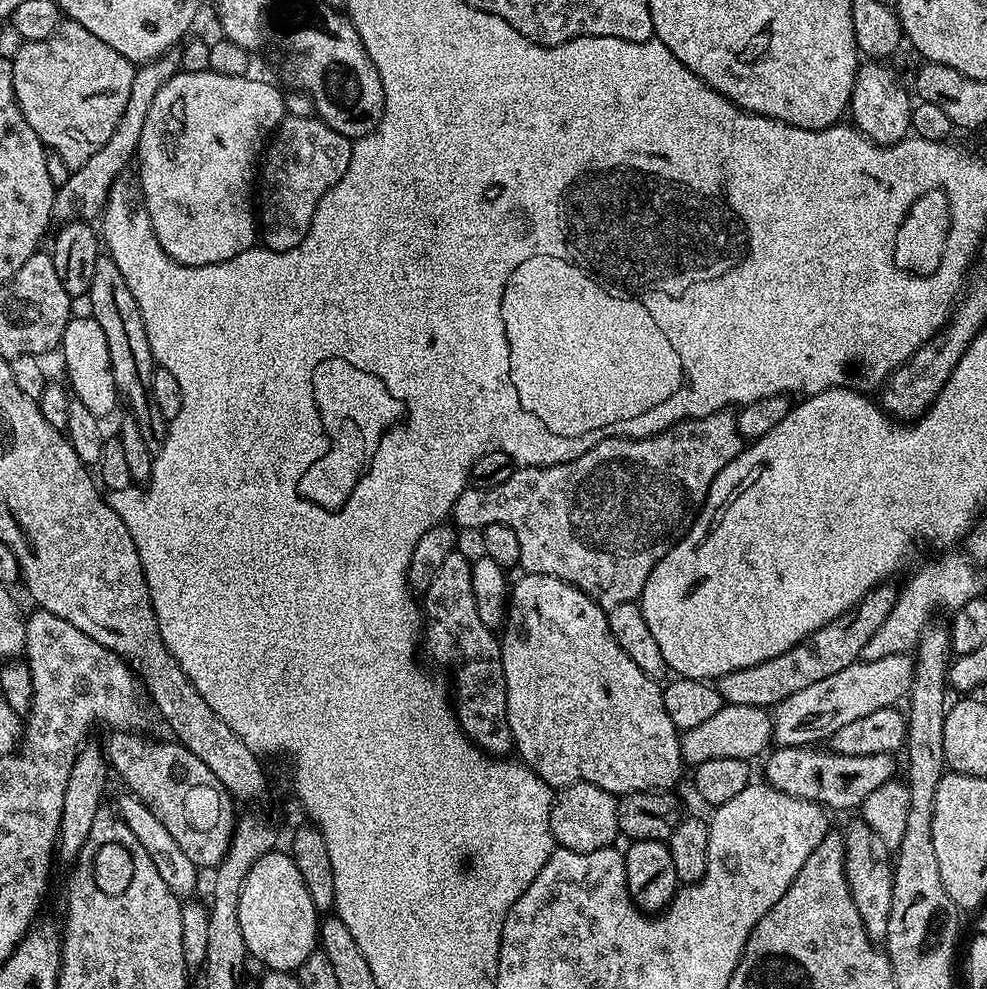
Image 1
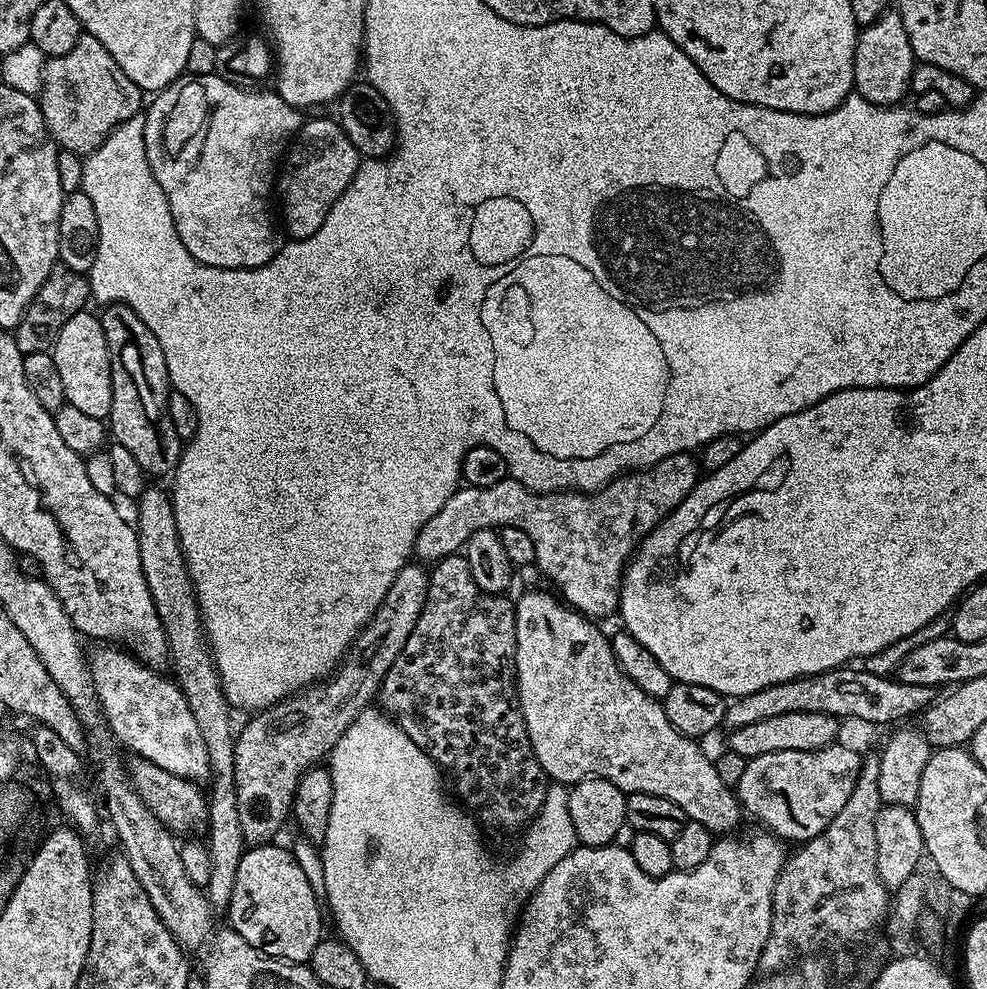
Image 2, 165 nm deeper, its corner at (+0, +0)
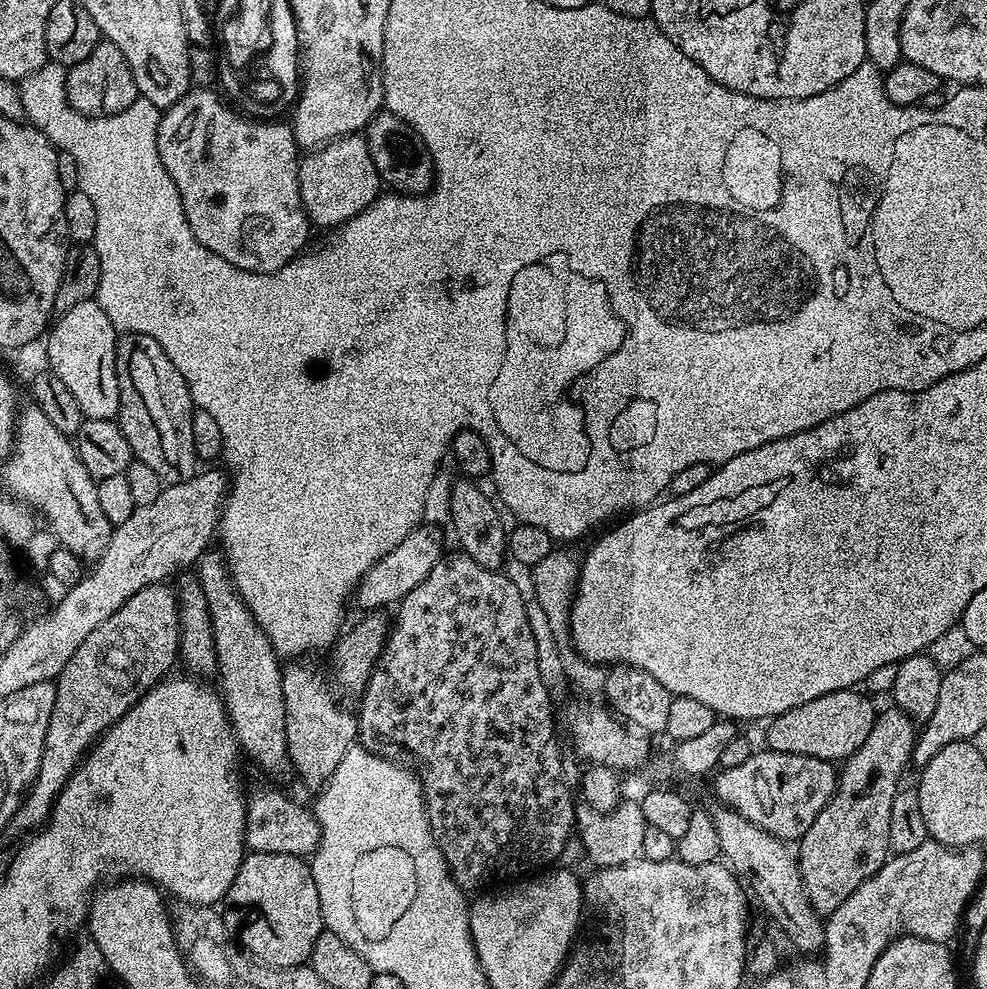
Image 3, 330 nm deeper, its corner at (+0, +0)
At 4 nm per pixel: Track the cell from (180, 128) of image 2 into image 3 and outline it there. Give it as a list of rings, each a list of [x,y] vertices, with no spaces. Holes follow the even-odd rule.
[[[189,90],[178,103],[163,109],[158,126],[158,154],[162,158],[162,166],[166,166],[166,174],[170,174],[170,178],[182,198],[186,222],[190,222],[190,230],[194,234],[194,238],[198,238],[198,242],[202,242],[202,246],[206,246],[206,250],[214,250],[214,254],[218,254],[218,258],[226,258],[226,262],[247,272],[273,272],[282,266],[291,264],[292,259],[305,251],[310,244],[308,241],[310,221],[302,206],[300,187],[298,186],[300,160],[298,155],[296,156],[296,152],[298,153],[296,139],[287,123],[276,124],[280,122],[273,122],[268,118],[249,118],[239,111],[231,112],[212,92],[214,91]]]

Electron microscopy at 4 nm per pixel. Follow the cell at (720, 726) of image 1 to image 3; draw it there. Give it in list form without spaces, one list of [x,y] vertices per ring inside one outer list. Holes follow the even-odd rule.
[[[843,688],[822,694],[822,698],[814,698],[814,702],[802,702],[802,706],[794,706],[794,710],[786,710],[786,714],[778,714],[767,721],[764,740],[768,744],[765,745],[773,752],[843,762],[866,742],[876,721],[878,708],[867,698],[863,691]]]

